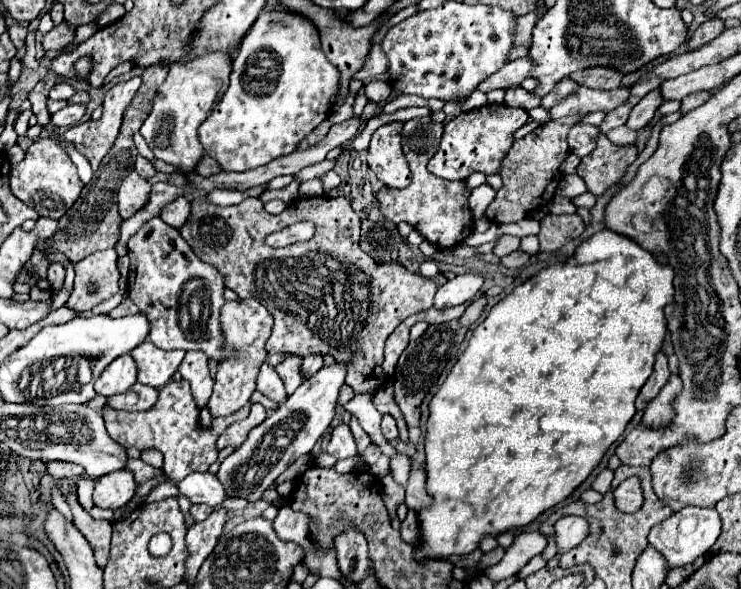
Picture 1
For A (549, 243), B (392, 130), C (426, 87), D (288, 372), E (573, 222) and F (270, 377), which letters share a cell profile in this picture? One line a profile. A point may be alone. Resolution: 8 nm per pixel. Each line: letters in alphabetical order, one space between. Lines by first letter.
A E
B
C
D
F

